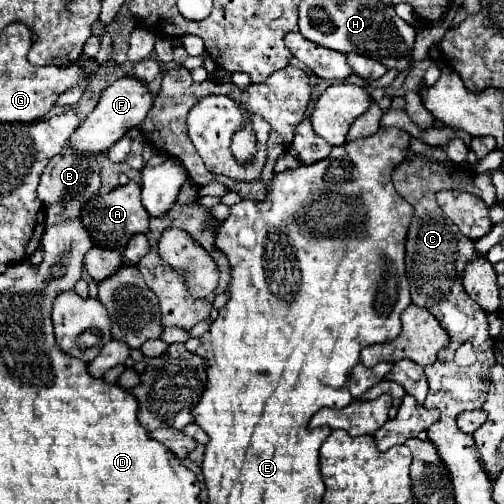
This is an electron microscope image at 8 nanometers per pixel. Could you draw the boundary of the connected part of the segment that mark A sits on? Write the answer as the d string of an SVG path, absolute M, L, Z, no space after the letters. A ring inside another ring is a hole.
M127 182L125 186L117 186L107 194L93 196L83 206L79 220L83 222L83 226L89 232L95 246L107 248L107 250L119 250L119 252L125 250L125 246L133 234L137 234L137 232L145 234L149 230L149 214L141 202L141 188L137 182Z

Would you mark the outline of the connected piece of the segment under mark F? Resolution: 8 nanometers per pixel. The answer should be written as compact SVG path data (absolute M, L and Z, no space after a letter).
M123 76L117 82L113 82L107 90L103 90L99 104L85 118L85 122L75 130L69 144L71 148L83 152L93 152L93 154L107 152L125 132L139 126L147 118L151 108L153 108L153 94L149 92L149 86L135 76Z

